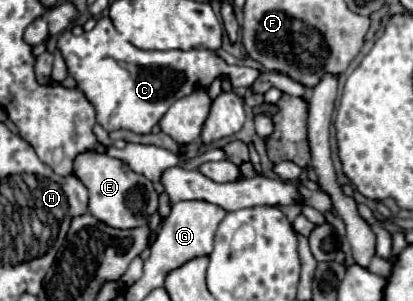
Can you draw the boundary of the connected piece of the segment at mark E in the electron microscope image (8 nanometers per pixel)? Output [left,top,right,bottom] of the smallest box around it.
[75,152,159,230]

